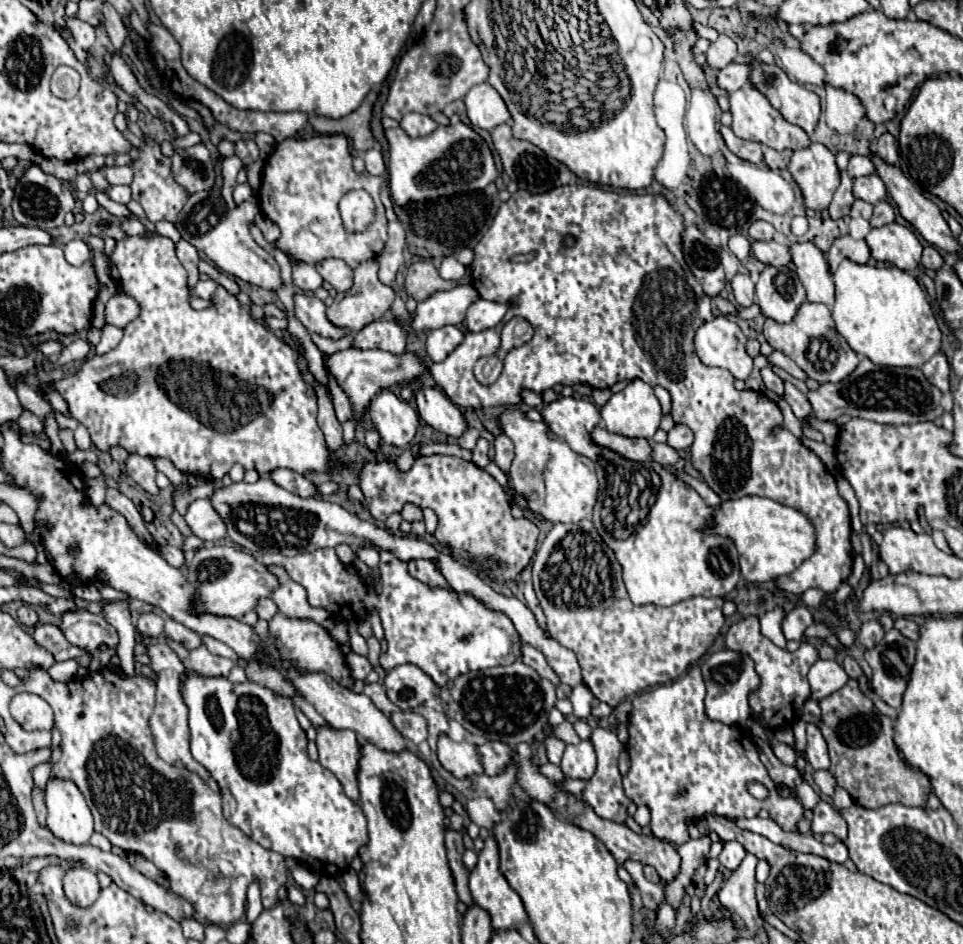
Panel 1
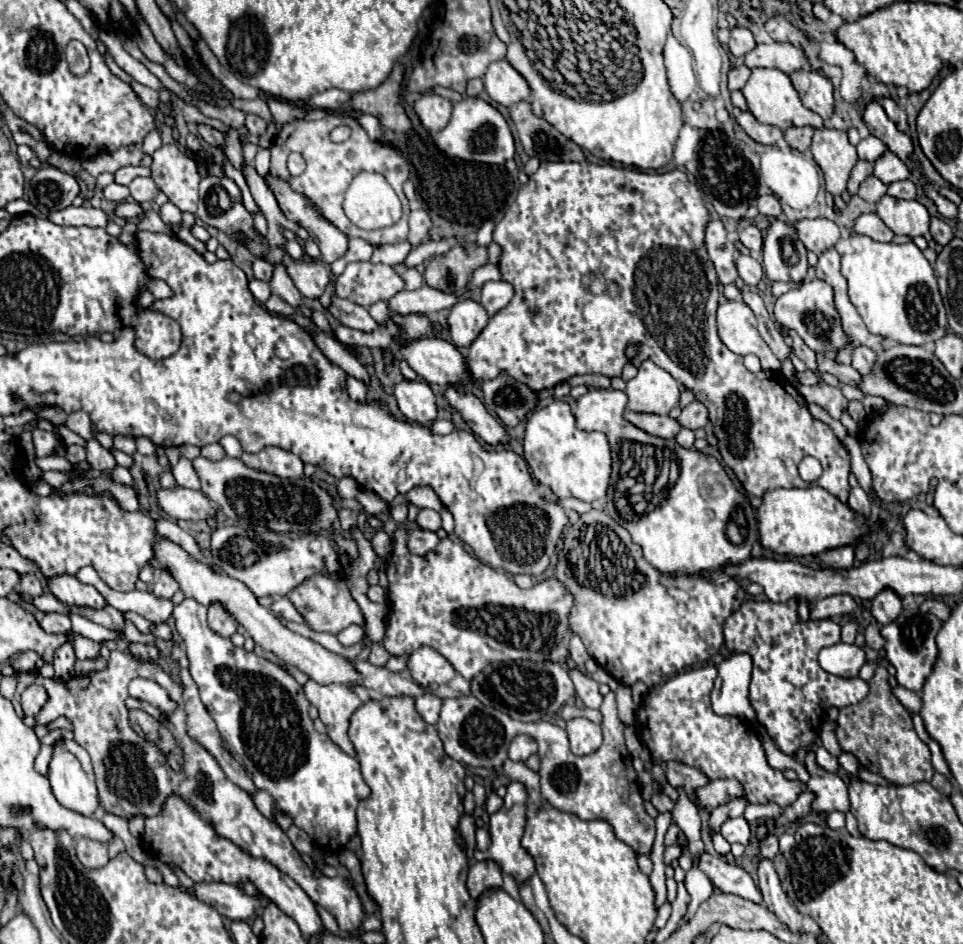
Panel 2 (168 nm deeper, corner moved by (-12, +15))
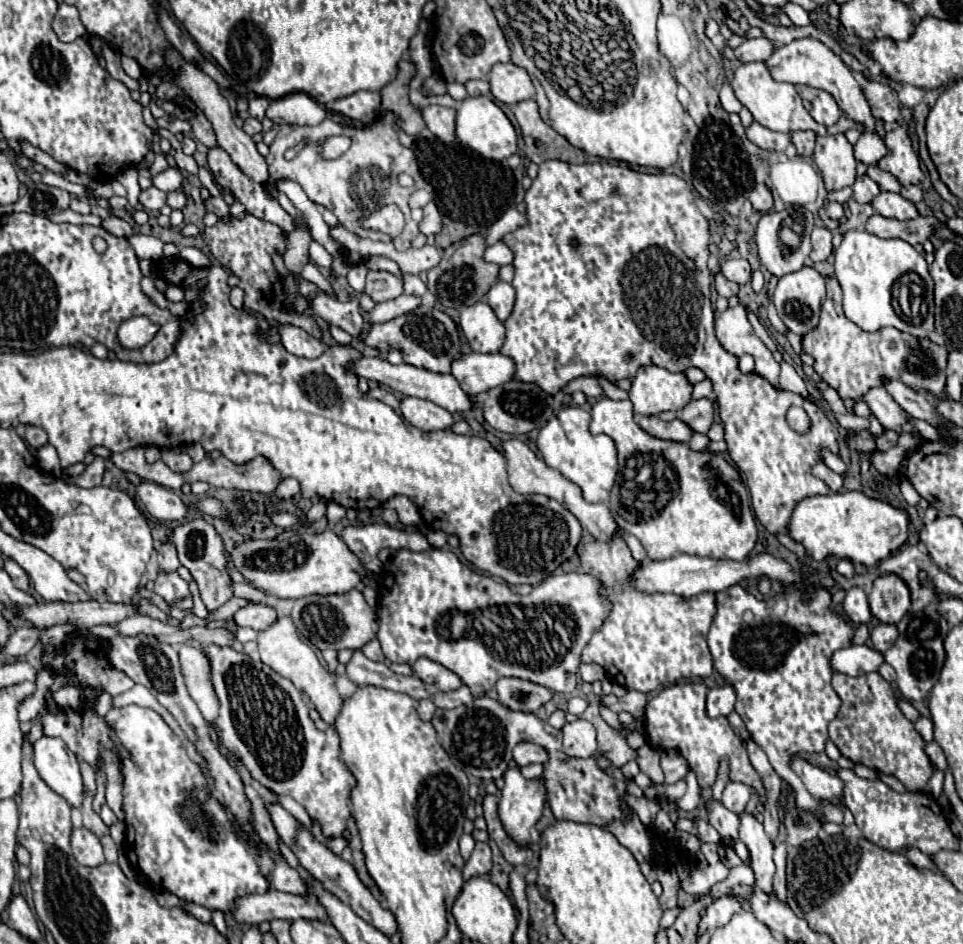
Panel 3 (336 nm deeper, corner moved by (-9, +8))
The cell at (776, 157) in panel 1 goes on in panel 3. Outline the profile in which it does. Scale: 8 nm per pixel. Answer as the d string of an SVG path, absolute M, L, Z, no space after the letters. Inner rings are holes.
M795 131L791 133L791 141L797 147L799 155L811 157L813 155L813 147L815 147L815 133L813 131Z

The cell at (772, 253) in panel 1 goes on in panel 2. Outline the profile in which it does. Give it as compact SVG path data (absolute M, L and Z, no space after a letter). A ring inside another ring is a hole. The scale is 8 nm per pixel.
M826 218L800 220L794 226L796 226L798 236L804 242L804 246L816 254L826 252L828 248L834 248L836 242L840 240L838 226Z

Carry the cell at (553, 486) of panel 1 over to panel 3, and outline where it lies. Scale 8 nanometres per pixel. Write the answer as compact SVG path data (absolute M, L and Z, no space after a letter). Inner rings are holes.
M581 407L561 409L537 435L537 449L547 467L557 469L563 477L581 487L587 503L607 503L617 475L617 449L607 435L589 433L589 411Z

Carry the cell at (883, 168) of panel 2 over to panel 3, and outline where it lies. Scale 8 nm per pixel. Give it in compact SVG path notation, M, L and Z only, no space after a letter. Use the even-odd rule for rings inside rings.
M905 125L895 131L887 131L883 139L887 145L887 155L877 163L881 171L891 173L901 185L919 185L923 179L919 157L911 147L911 139L907 137Z

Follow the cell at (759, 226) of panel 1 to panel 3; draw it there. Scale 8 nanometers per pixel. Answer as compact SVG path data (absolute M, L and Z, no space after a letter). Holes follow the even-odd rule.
M757 185L753 189L753 195L751 195L751 205L757 213L765 215L765 213L771 213L773 211L773 197L771 197L771 191L765 187L765 185Z

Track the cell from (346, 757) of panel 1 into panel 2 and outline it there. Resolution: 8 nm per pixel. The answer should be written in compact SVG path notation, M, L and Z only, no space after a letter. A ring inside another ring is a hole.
M312 678L304 684L304 694L320 712L320 720L328 728L328 736L332 742L336 742L346 754L354 756L352 742L348 738L348 722L350 716L358 706L362 706L362 700L342 684L322 684Z

